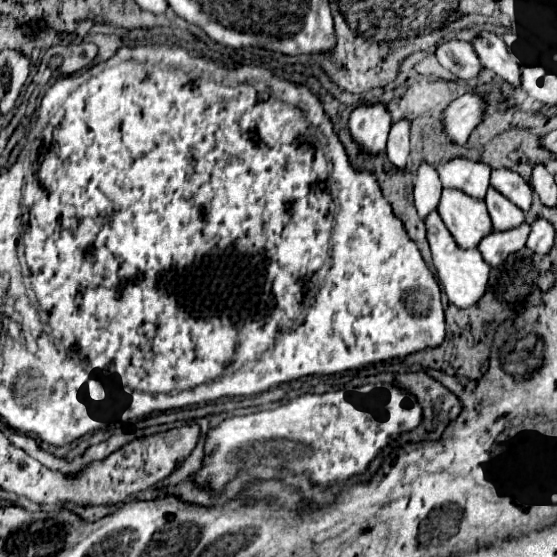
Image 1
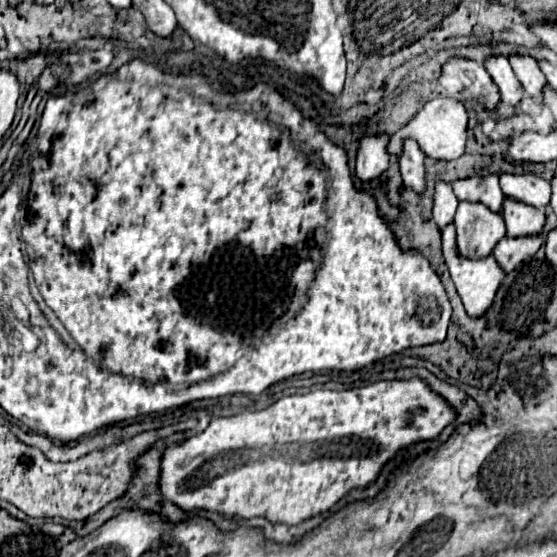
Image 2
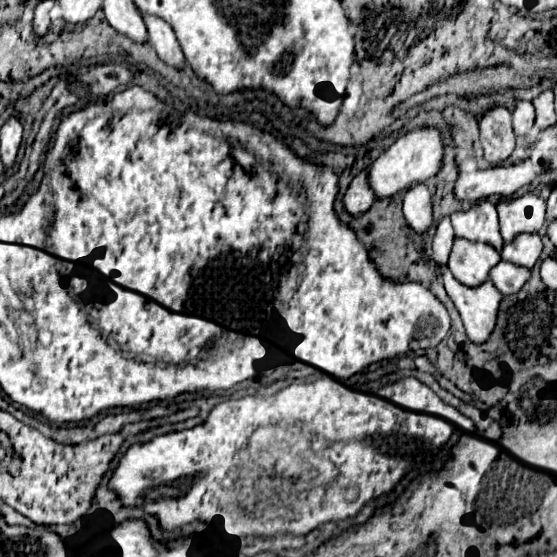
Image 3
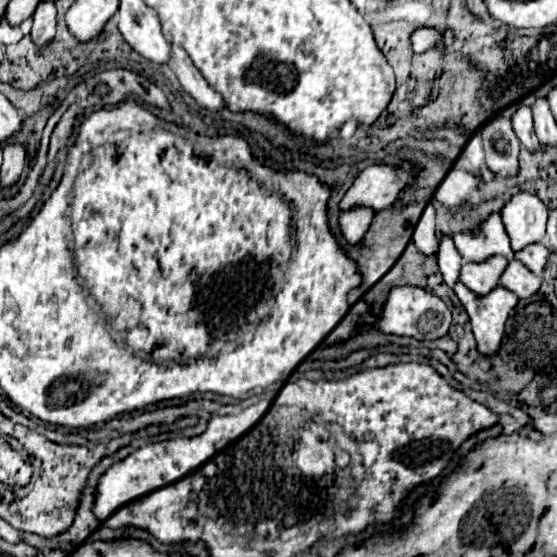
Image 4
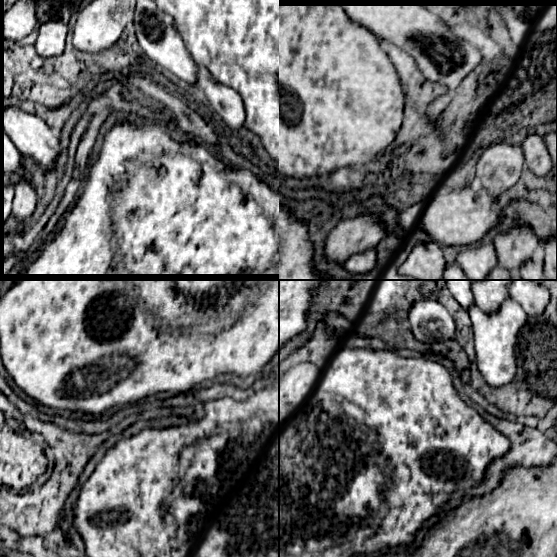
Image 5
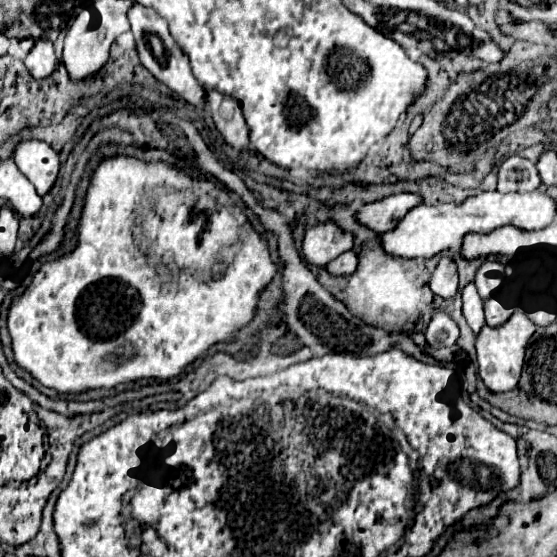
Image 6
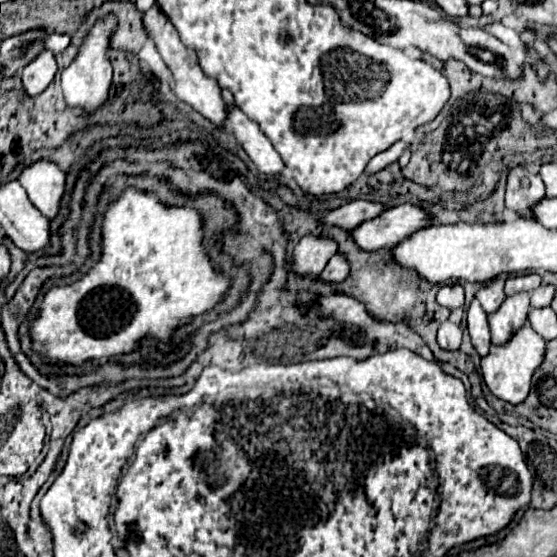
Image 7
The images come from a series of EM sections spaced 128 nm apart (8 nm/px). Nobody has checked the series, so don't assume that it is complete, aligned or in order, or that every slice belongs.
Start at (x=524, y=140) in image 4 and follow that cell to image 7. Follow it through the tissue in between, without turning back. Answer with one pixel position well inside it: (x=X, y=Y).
(x=554, y=176)

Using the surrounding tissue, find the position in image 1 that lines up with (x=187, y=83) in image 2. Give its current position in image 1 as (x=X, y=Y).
(x=185, y=85)

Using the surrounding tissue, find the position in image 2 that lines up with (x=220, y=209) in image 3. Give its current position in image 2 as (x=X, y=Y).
(x=224, y=203)

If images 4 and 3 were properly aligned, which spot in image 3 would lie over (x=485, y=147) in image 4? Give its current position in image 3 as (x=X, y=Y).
(x=493, y=156)

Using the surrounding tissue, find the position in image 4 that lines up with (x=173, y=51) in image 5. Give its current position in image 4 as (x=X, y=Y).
(x=166, y=56)

